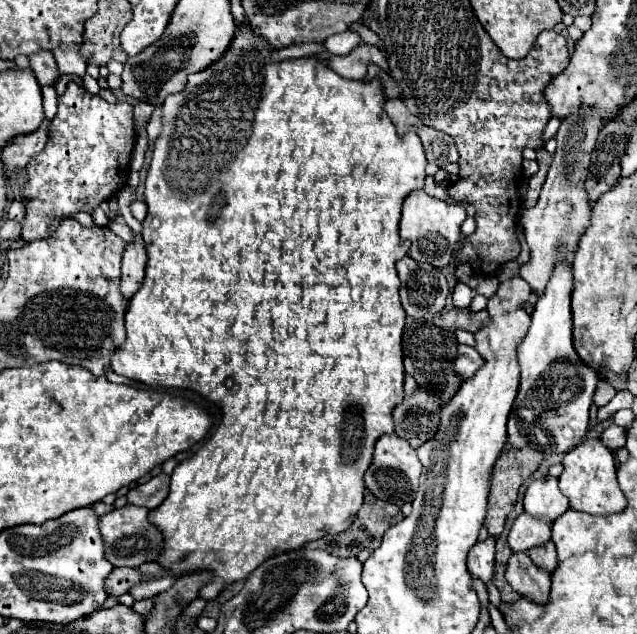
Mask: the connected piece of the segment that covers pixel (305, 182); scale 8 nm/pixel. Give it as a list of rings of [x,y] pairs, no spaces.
[[[243,23],[231,43],[231,49],[227,51],[227,55],[223,55],[223,59],[219,59],[219,63],[207,67],[207,71],[201,73],[193,73],[187,79],[187,87],[183,93],[179,95],[169,95],[163,103],[163,133],[161,137],[155,141],[155,151],[153,151],[153,161],[145,179],[145,203],[147,203],[147,217],[143,221],[143,241],[145,241],[145,249],[147,249],[147,269],[145,269],[145,281],[143,287],[139,289],[139,293],[131,299],[127,313],[125,313],[125,329],[127,329],[127,339],[125,343],[115,351],[115,355],[111,357],[111,367],[115,373],[129,377],[133,381],[145,383],[149,387],[177,387],[177,389],[191,389],[195,393],[199,393],[201,397],[205,397],[209,403],[217,405],[217,409],[221,411],[221,423],[215,429],[215,433],[199,447],[199,451],[191,457],[185,459],[183,465],[177,465],[177,469],[171,475],[171,491],[167,495],[167,499],[153,511],[149,511],[149,521],[159,527],[157,531],[163,535],[163,549],[157,555],[155,563],[159,563],[165,571],[173,573],[173,575],[183,575],[183,573],[199,573],[199,571],[207,571],[213,573],[213,579],[203,585],[199,589],[199,597],[205,601],[213,601],[227,585],[235,583],[235,581],[243,581],[247,579],[263,561],[267,561],[269,557],[283,553],[283,551],[291,551],[291,549],[299,549],[309,541],[315,541],[327,533],[343,533],[347,531],[355,517],[357,511],[363,505],[363,495],[365,495],[365,481],[363,481],[363,473],[369,469],[371,459],[373,459],[373,447],[375,441],[381,435],[391,435],[393,433],[393,419],[391,419],[391,411],[395,409],[395,405],[403,399],[403,379],[405,379],[405,371],[403,371],[403,351],[401,351],[401,335],[403,335],[403,325],[405,325],[405,311],[401,307],[399,301],[399,287],[401,281],[397,277],[395,271],[395,261],[399,261],[401,257],[407,255],[409,245],[401,245],[399,239],[399,219],[401,219],[401,205],[405,201],[405,197],[415,191],[415,189],[423,189],[423,181],[425,181],[425,151],[423,145],[419,141],[419,137],[415,137],[415,133],[407,133],[403,139],[397,135],[389,115],[383,111],[383,103],[385,103],[385,95],[381,89],[379,79],[373,79],[371,83],[363,83],[363,81],[347,81],[343,77],[339,77],[331,67],[321,65],[319,61],[311,59],[311,57],[303,57],[303,59],[291,59],[291,61],[283,61],[283,63],[273,63],[271,61],[271,45],[265,43],[265,39],[257,37],[251,27],[247,23]]]

